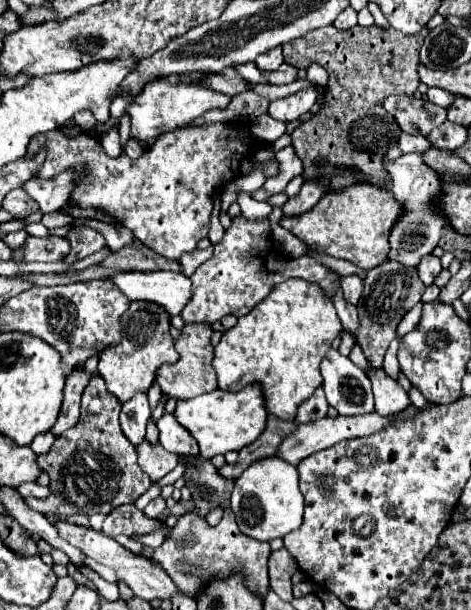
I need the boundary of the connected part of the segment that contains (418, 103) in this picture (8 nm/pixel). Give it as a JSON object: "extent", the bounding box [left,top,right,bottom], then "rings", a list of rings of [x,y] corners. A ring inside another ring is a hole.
{"extent":[384,96,446,134],"rings":[[[390,96],[384,102],[386,110],[394,114],[400,128],[408,134],[424,134],[446,120],[446,110],[414,96]]]}

